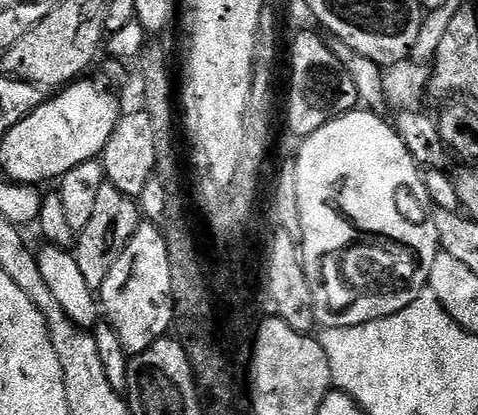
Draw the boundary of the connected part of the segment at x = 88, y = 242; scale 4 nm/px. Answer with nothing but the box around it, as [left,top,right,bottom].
[73,184,141,292]

